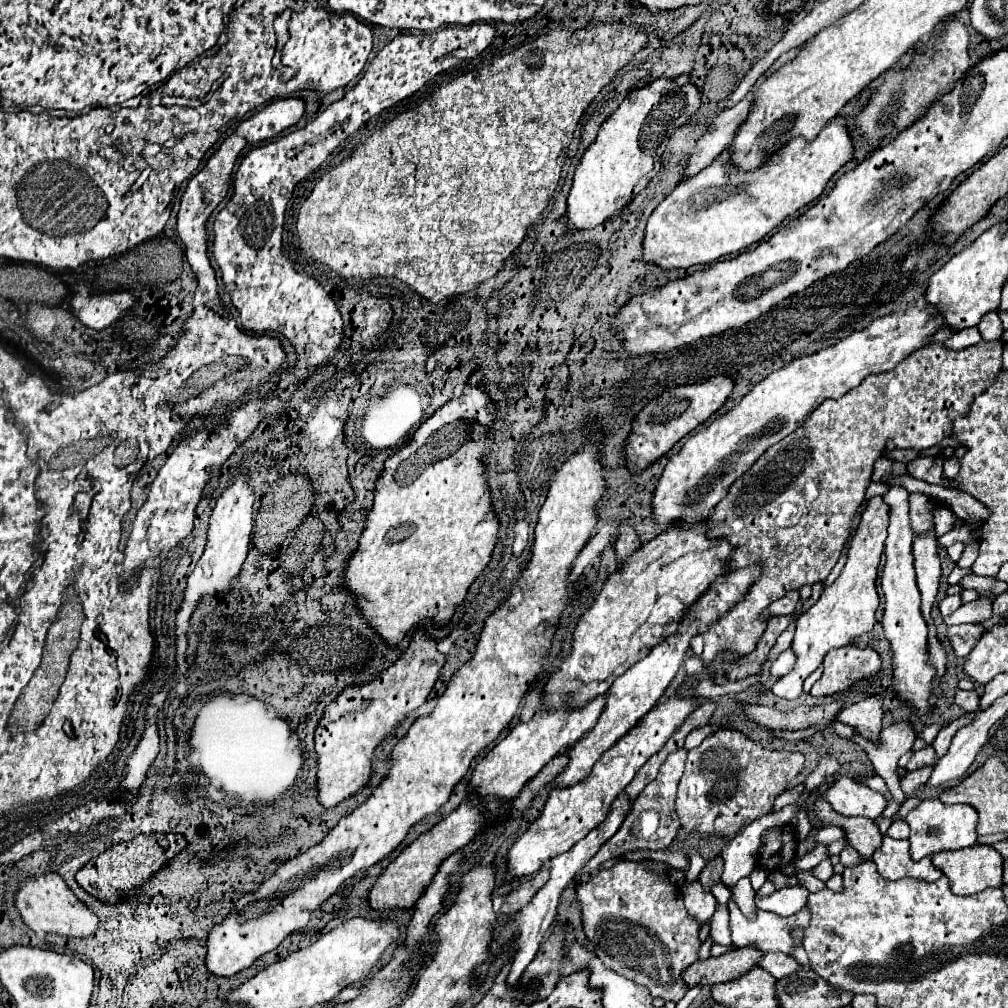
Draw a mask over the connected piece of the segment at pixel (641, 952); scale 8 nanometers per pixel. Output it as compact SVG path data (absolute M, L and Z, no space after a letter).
M618 862L580 884L576 888L576 900L582 914L584 934L590 942L594 942L594 952L606 968L646 986L652 996L660 996L662 1000L678 1002L686 994L688 988L682 982L682 972L698 958L698 948L702 944L698 938L700 924L688 914L682 902L682 890L672 884L666 874L650 870L640 862Z

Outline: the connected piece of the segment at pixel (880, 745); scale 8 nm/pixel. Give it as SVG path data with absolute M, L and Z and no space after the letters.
M890 724L882 728L878 742L872 742L864 738L862 734L854 734L848 740L858 744L866 756L870 758L874 770L878 776L882 776L888 784L888 790L892 792L896 802L904 802L904 792L900 788L900 780L896 774L898 768L898 758L912 748L914 742L914 728L910 724Z

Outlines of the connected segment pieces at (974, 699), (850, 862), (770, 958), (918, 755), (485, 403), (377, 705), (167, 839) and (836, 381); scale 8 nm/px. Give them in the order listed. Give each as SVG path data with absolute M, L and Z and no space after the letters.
M956 690L954 702L956 702L964 712L976 712L976 710L978 710L978 702L980 702L980 696L978 696L974 690L970 690L970 692Z
M846 844L846 846L842 848L842 852L840 852L840 862L842 862L844 866L856 866L856 864L860 864L860 862L864 862L864 860L858 856L858 852L856 852L850 844Z
M764 952L760 962L758 962L758 966L768 970L774 978L782 978L786 974L792 974L792 972L800 970L796 960L792 960L790 956L782 954L782 952Z
M926 746L926 748L922 748L922 750L918 750L918 752L912 754L906 770L912 772L912 770L918 770L918 768L922 768L922 766L926 766L926 764L932 764L932 762L936 762L934 748L932 748L932 746Z
M478 382L474 386L466 384L460 398L454 398L446 406L438 408L434 412L434 416L430 416L416 430L412 442L408 442L406 446L402 446L396 454L392 454L384 462L384 470L382 470L382 474L378 476L378 480L374 484L374 504L372 504L372 510L368 512L366 526L364 526L362 536L358 540L360 542L358 550L350 556L350 560L346 564L342 588L356 598L356 606L358 606L360 614L366 618L368 626L372 628L372 632L378 634L386 644L394 644L394 646L400 644L402 638L408 634L408 630L412 630L420 622L432 622L434 626L444 626L452 618L454 608L464 600L466 590L470 588L470 584L484 572L484 568L490 562L490 554L492 554L496 538L498 538L496 536L498 534L498 520L496 520L496 516L492 512L492 506L490 506L490 494L488 494L488 488L486 488L486 474L484 474L484 464L480 460L480 454L482 454L484 448L490 446L488 436L490 436L490 428L494 424L494 416L496 416L496 408L490 402L490 396L484 392L482 382Z
M418 628L410 638L408 648L390 668L364 686L348 686L324 708L324 714L314 730L314 750L318 756L318 802L324 808L340 804L368 784L372 772L372 752L400 726L400 720L410 710L426 702L442 666L444 654L436 650L436 640L428 638L426 632Z
M138 834L128 842L118 842L114 846L108 846L104 852L100 852L96 858L88 860L78 872L76 872L76 882L94 898L100 902L118 902L122 894L134 892L138 884L146 882L152 874L156 874L160 868L164 868L166 860L176 856L180 848L186 846L186 840L182 834Z
M910 306L904 312L872 320L864 330L848 334L834 346L796 358L788 366L766 376L742 398L736 408L688 438L682 450L668 460L650 500L654 522L664 528L672 520L706 520L732 482L740 478L746 468L752 466L772 444L794 432L806 416L820 406L820 402L828 398L842 398L870 374L894 370L896 364L926 344L926 338L942 326L944 316L936 306Z

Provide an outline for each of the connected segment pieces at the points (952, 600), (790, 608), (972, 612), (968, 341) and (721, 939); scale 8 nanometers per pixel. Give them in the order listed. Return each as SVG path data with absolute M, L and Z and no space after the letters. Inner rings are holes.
M954 594L954 596L946 596L946 598L942 598L940 600L940 604L938 604L938 612L940 612L940 616L948 616L948 614L952 614L956 608L960 606L960 594Z
M799 589L788 592L786 596L782 597L780 600L776 600L770 604L766 610L764 610L762 613L763 620L767 622L771 617L774 616L785 616L791 614L794 611L798 600ZM791 596L795 597L796 599L791 599Z
M974 600L970 604L960 606L952 616L948 616L944 620L946 626L954 626L954 624L964 624L964 622L982 622L988 620L992 616L992 602L990 600Z
M974 326L974 328L964 328L964 330L958 330L954 336L950 336L948 340L944 340L944 346L954 348L954 350L962 350L962 348L966 348L966 346L976 344L978 340L982 340L982 336L980 336L978 328Z
M718 904L716 906L716 912L712 916L712 928L710 928L710 934L714 938L716 944L722 944L722 946L730 946L732 944L732 936L730 936L729 928L729 912L726 906Z

